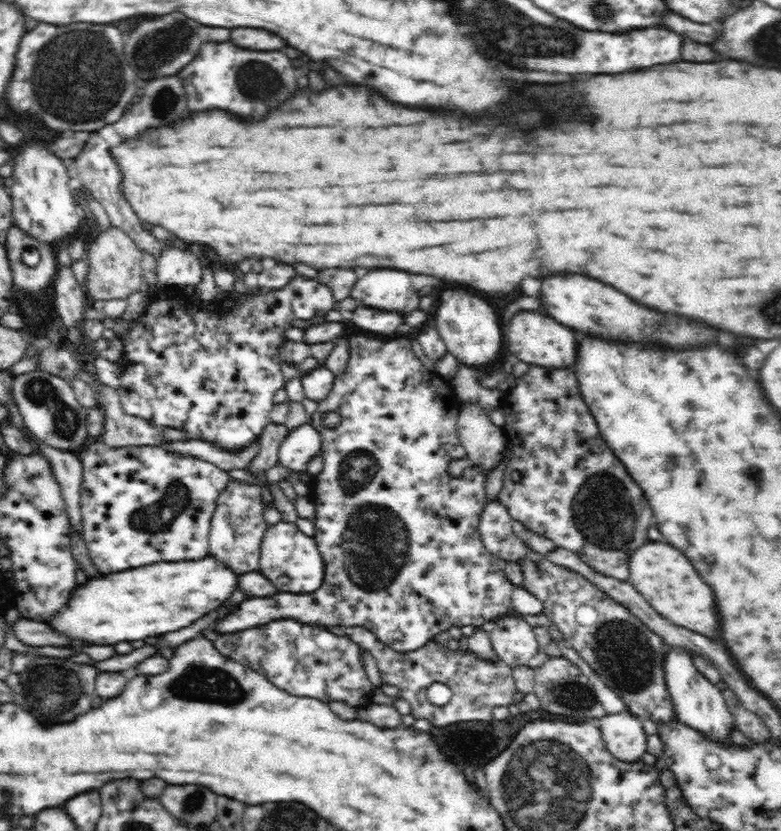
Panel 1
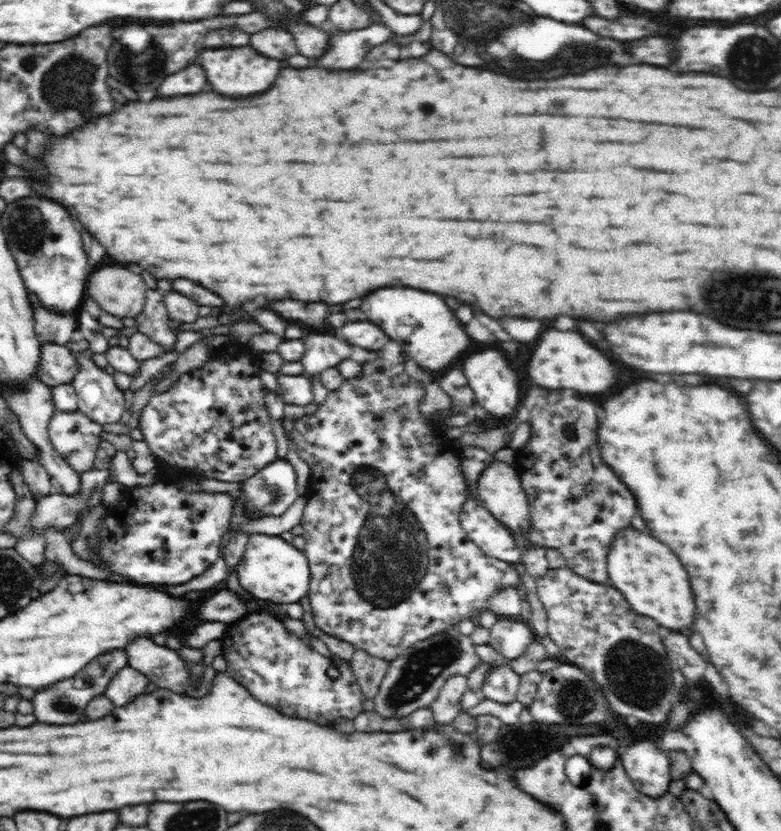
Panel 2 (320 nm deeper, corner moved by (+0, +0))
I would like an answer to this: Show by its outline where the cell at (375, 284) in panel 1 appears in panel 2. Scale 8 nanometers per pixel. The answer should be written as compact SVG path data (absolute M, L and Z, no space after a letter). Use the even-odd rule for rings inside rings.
M380 288L362 300L360 310L364 312L366 320L374 322L391 340L399 342L401 352L407 358L414 359L435 378L454 364L460 364L460 357L476 344L446 302L432 292L420 292L414 288Z

